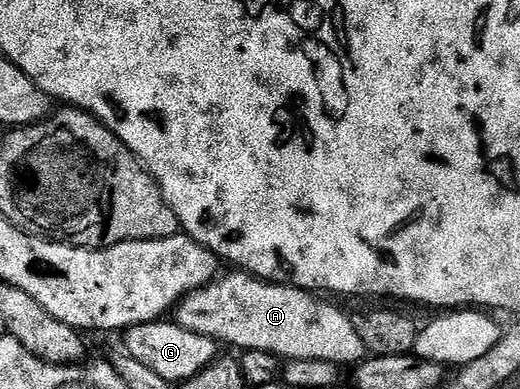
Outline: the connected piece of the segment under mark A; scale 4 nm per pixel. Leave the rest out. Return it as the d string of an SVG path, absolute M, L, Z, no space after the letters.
M233 272L187 295L177 303L172 311L172 321L196 334L213 339L218 344L226 342L229 346L238 346L238 351L262 350L277 355L281 360L331 360L342 368L352 367L367 357L363 340L355 332L355 324L350 315L345 315L337 306L329 302L317 302L316 293L301 290L298 286L270 284L260 278L254 278L248 272Z

